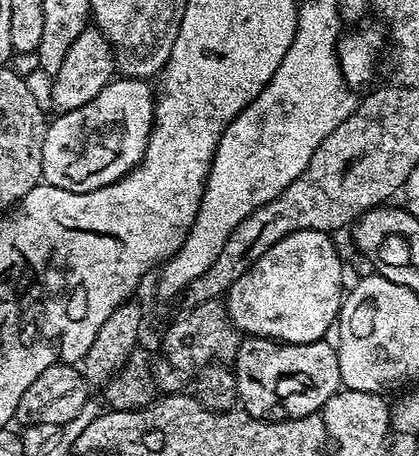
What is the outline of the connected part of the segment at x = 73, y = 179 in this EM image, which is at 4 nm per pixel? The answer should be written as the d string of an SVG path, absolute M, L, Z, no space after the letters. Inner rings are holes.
M114 78L86 106L78 106L78 110L61 112L48 125L46 142L42 146L43 183L58 186L71 192L89 192L102 186L110 186L118 182L142 158L146 150L146 142L152 129L152 115L156 109L154 88L148 80L135 78Z

